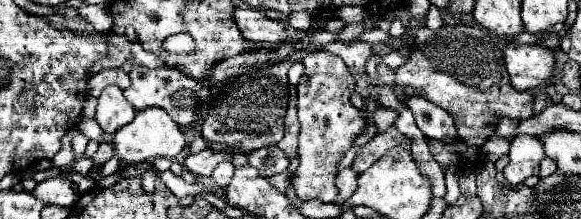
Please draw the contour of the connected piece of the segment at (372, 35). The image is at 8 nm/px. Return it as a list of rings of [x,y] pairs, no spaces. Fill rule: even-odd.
[[[374,28],[373,30],[364,32],[357,40],[358,41],[366,41],[370,44],[376,44],[379,42],[389,43],[391,42],[392,38],[387,33],[379,28]]]

